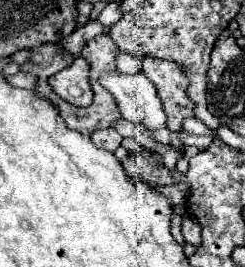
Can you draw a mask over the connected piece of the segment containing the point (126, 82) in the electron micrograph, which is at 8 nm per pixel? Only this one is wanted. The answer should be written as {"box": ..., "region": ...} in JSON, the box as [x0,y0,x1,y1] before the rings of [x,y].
{"box":[100,69,170,143],"region":[[[114,69],[114,71],[104,71],[100,75],[100,83],[102,83],[102,87],[106,87],[106,91],[110,91],[110,95],[114,97],[124,119],[144,125],[152,133],[154,141],[170,143],[170,131],[166,129],[166,113],[162,109],[162,101],[158,99],[158,91],[156,91],[154,83],[150,83],[150,79],[146,79],[146,75],[142,75],[142,73],[128,75],[128,73]]]}

